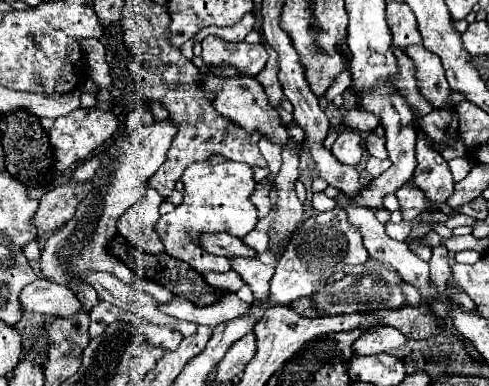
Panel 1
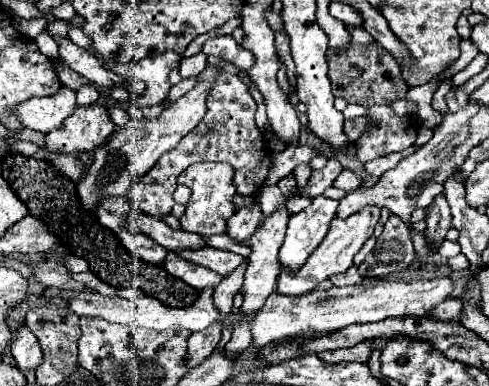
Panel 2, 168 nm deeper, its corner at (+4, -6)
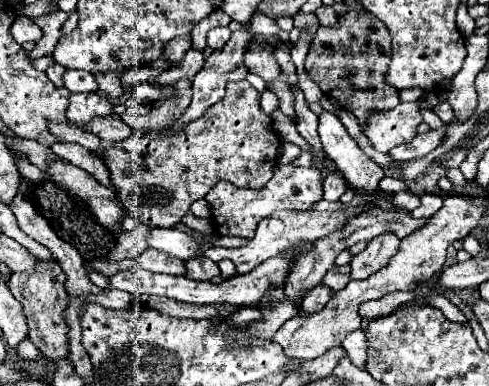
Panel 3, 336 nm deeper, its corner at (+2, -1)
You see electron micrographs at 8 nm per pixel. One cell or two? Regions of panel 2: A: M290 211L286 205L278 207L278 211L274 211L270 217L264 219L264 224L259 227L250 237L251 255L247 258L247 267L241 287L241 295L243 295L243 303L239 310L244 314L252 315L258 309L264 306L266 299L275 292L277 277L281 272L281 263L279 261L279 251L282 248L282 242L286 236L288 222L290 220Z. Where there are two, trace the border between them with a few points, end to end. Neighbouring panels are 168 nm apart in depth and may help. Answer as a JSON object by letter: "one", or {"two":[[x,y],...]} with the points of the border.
{"A":"one"}

